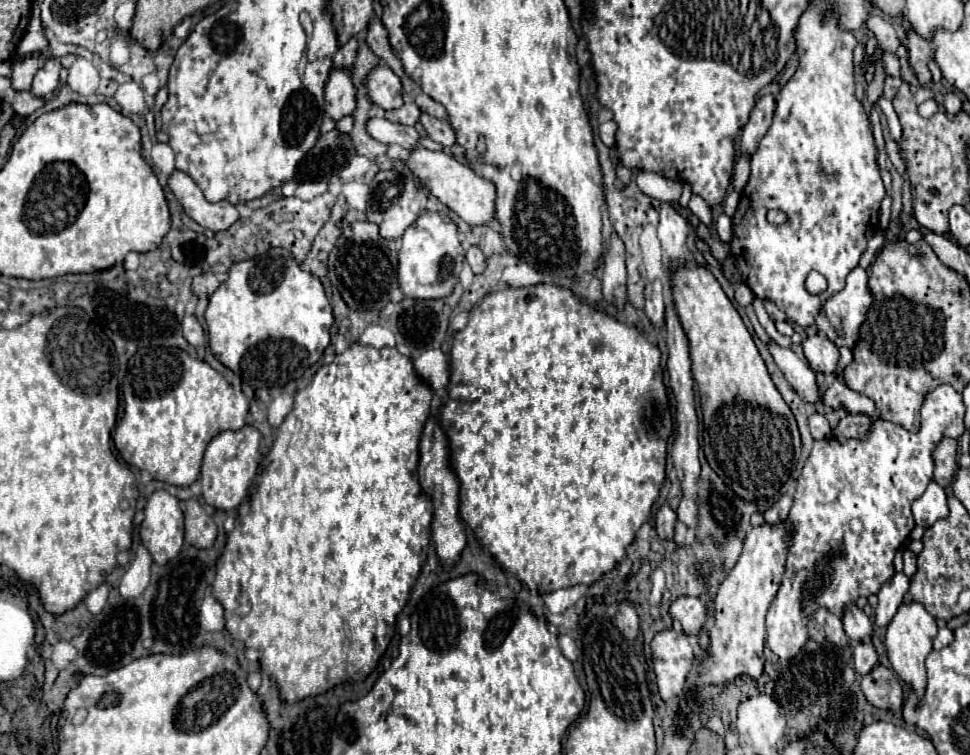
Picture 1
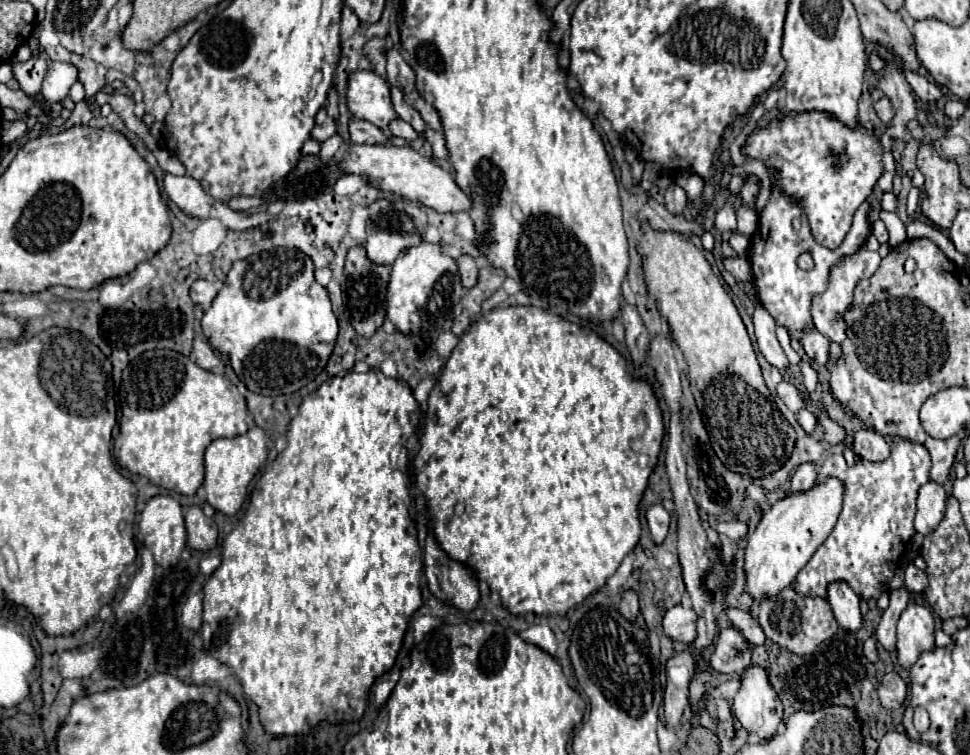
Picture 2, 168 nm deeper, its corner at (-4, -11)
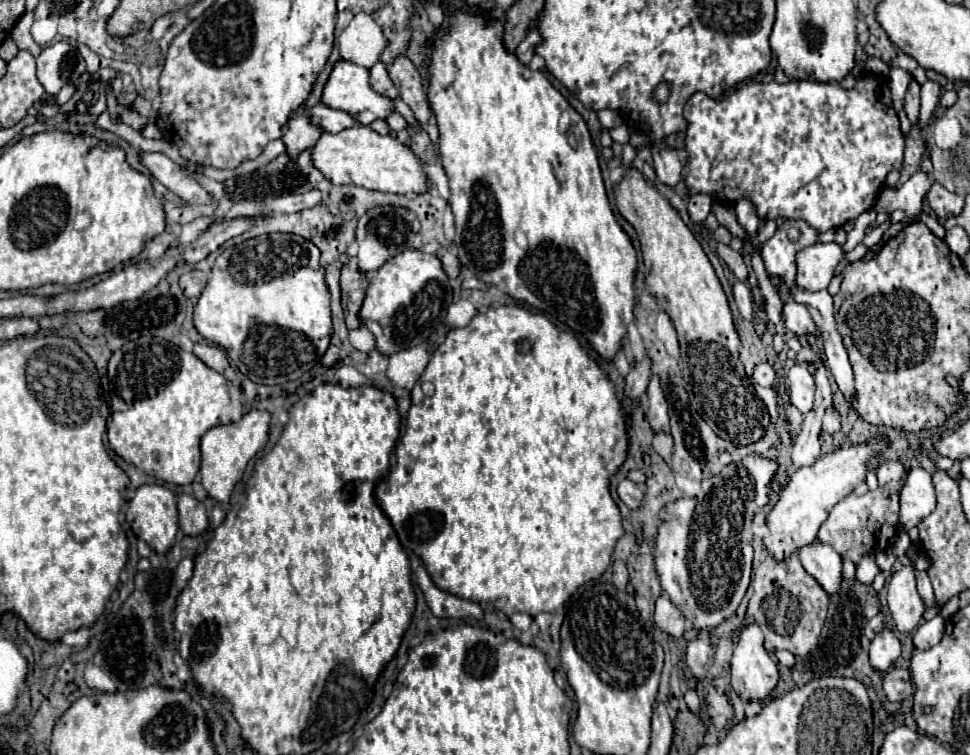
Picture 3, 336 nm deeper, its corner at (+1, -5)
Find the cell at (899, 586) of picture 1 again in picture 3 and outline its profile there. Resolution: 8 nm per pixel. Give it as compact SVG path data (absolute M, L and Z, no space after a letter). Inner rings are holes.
M884 628L870 644L870 664L876 670L888 670L900 656L900 640L892 630Z

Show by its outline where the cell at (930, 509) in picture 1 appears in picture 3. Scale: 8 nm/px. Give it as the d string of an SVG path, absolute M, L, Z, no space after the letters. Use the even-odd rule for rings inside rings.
M912 468L900 494L900 526L910 530L928 518L936 508L932 474L924 468Z

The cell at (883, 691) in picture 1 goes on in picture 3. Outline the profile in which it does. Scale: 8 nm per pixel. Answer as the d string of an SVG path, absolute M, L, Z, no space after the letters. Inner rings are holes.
M890 668L884 676L884 692L890 702L900 702L912 694L912 682L910 674L904 668Z

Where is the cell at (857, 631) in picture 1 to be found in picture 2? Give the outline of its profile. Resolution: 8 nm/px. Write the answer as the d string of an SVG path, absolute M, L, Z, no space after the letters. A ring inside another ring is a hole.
M843 580L829 584L827 588L827 602L833 608L833 614L837 618L837 622L845 628L845 630L859 630L861 628L861 612L859 612L859 596L851 590L851 586Z

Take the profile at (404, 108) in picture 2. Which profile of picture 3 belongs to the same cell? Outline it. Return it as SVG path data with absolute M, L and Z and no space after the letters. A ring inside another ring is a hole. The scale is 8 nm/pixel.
M378 62L378 64L374 64L374 66L370 68L370 78L372 78L372 88L374 88L378 94L388 96L388 98L392 98L392 100L400 98L400 92L398 92L396 86L392 84L392 80L390 80L390 76L388 76L388 72L386 72L386 66L384 66L382 62Z

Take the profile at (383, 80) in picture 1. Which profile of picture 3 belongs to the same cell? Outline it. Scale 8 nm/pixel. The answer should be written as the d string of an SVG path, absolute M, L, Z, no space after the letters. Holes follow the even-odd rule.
M338 60L334 64L334 70L332 70L332 74L328 78L328 84L324 88L324 94L322 94L322 102L326 106L330 106L330 108L348 112L362 126L368 126L374 120L384 120L390 112L394 112L394 102L390 98L382 98L380 94L376 94L372 90L372 86L370 86L370 70L362 68L358 64L346 62L346 60Z

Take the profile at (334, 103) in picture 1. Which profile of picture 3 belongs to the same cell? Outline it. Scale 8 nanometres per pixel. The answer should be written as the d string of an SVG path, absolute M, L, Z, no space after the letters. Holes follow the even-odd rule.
M302 110L298 112L282 130L282 140L288 148L290 158L296 158L302 150L312 148L322 134L322 128L310 122L310 116Z

